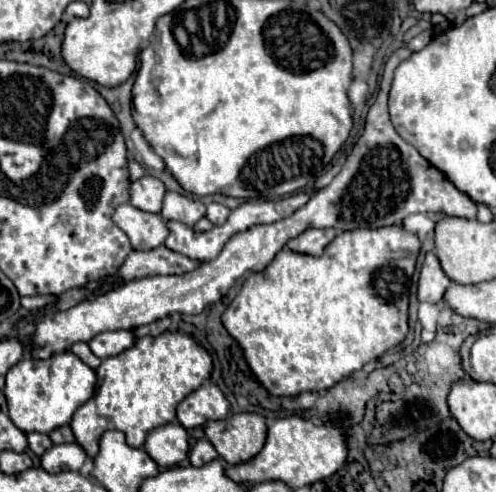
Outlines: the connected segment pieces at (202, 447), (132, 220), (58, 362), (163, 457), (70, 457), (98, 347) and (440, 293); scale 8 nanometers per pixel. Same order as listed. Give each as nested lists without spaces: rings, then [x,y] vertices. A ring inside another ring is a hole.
[[[198,440],[196,446],[192,448],[190,452],[190,464],[192,466],[204,466],[204,464],[210,464],[212,460],[218,458],[218,452],[216,448],[208,442],[208,440]]]
[[[124,202],[114,212],[114,222],[124,230],[132,242],[134,250],[150,250],[164,244],[168,236],[166,220],[160,214],[148,214],[136,210],[130,202]]]
[[[72,352],[56,354],[48,360],[22,358],[6,374],[4,386],[10,420],[26,434],[28,432],[50,434],[54,428],[70,424],[72,414],[94,396],[94,390],[96,390],[94,370]]]
[[[178,422],[158,426],[148,434],[144,450],[156,464],[172,468],[188,458],[188,432]]]
[[[60,444],[60,446],[52,446],[42,458],[42,468],[50,474],[62,472],[62,470],[80,470],[84,466],[84,462],[88,460],[86,450],[78,444]]]
[[[114,330],[114,332],[100,332],[98,336],[94,336],[88,346],[90,350],[98,356],[98,358],[110,358],[116,356],[120,352],[124,352],[126,348],[130,348],[134,344],[134,332],[132,330]]]
[[[428,252],[426,260],[420,268],[420,284],[418,284],[418,300],[438,304],[444,300],[444,294],[450,286],[450,278],[442,272],[438,258]]]

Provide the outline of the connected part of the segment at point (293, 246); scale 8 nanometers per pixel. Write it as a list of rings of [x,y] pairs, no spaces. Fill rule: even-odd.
[[[324,228],[324,230],[306,230],[302,232],[298,238],[292,238],[288,242],[288,248],[294,252],[302,252],[302,254],[312,254],[312,256],[320,256],[324,246],[328,242],[334,240],[336,236],[336,228]]]

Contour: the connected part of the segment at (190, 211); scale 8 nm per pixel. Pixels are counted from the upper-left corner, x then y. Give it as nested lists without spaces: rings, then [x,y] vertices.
[[[166,192],[164,206],[162,206],[160,214],[166,220],[178,220],[178,222],[184,222],[188,226],[194,226],[206,214],[206,206],[200,200],[188,198],[184,194]]]

